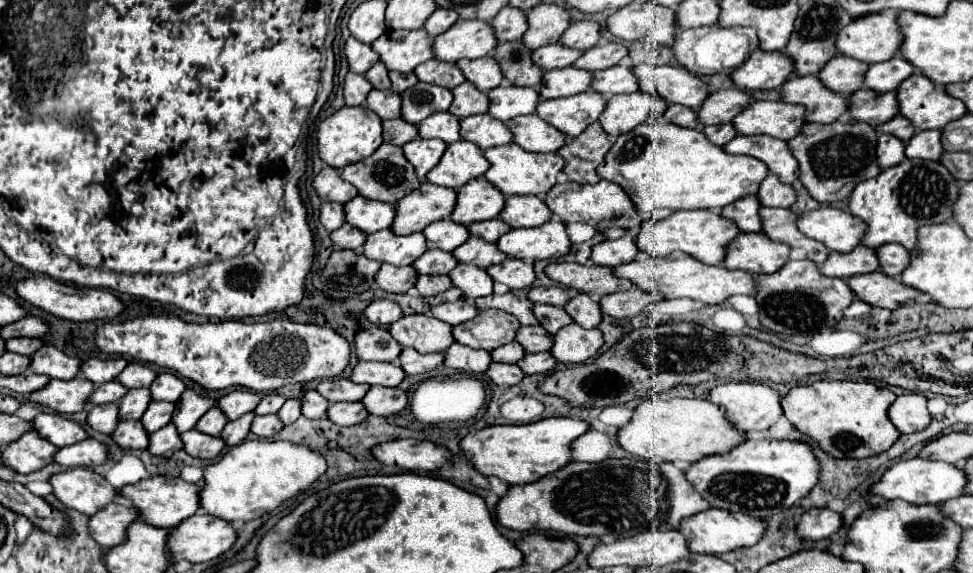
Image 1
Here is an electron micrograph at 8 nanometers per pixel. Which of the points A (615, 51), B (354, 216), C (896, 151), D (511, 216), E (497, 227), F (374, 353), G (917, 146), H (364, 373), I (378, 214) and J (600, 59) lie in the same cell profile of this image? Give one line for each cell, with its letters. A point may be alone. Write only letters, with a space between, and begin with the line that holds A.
A J
B I
C
D
E
F
G
H

